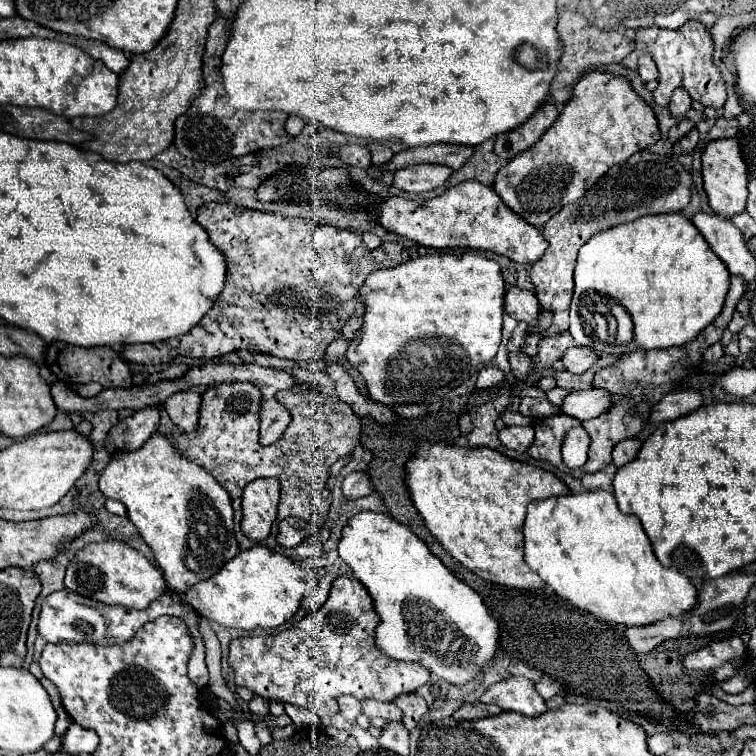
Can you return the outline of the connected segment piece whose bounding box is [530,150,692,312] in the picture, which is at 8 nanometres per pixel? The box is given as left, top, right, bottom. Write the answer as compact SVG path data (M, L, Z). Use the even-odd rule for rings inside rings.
M644 150L630 156L620 166L608 170L592 188L586 190L580 200L564 206L542 228L542 234L548 242L548 250L538 262L532 264L530 270L540 308L558 312L570 306L574 290L572 272L576 264L576 254L586 240L606 228L612 228L622 222L632 222L646 214L680 212L690 202L690 186L690 172L678 162L678 158L668 154L652 154Z

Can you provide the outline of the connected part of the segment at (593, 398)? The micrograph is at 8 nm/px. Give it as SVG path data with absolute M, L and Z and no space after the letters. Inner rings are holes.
M576 390L570 396L564 398L562 412L568 416L574 416L578 420L590 420L596 418L612 408L612 394L606 390Z

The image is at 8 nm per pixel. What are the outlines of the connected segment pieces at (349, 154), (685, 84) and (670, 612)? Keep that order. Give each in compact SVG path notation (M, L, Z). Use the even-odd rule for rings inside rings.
M346 144L338 150L338 156L352 166L360 166L360 168L368 168L370 162L370 150L366 146L358 146L358 144Z
M696 20L686 22L678 30L664 30L664 28L648 28L638 30L634 36L636 50L632 50L620 64L622 68L638 70L638 54L650 54L660 76L658 76L658 88L654 90L654 100L660 106L668 106L670 96L676 88L686 88L686 92L692 96L692 100L698 100L704 106L710 108L722 108L726 102L726 86L718 72L718 68L712 62L712 36L708 28Z
M600 488L530 502L524 522L524 560L560 598L598 618L624 624L626 628L654 624L666 616L680 618L698 596L686 576L664 568L656 560L640 520L634 514L622 514L614 494Z

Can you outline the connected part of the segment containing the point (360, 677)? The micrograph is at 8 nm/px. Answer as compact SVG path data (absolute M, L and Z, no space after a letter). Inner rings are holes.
M340 576L334 580L328 600L316 612L306 614L298 624L270 636L246 636L230 642L230 668L236 674L236 684L248 688L256 696L266 700L278 700L284 704L294 704L312 710L318 718L332 718L338 714L338 696L350 694L358 700L378 700L392 702L400 694L416 692L430 680L430 672L420 664L400 664L388 660L374 644L372 630L376 628L376 612L372 608L372 598L368 598L366 588L350 576Z

